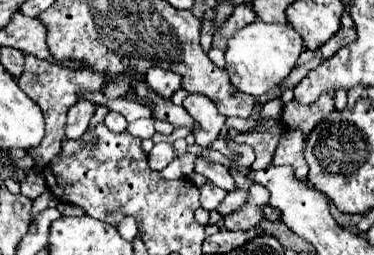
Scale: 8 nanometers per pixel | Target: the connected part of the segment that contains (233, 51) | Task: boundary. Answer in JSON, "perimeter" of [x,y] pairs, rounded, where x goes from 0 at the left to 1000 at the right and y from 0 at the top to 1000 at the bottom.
{"perimeter":[[[682,78],[676,94],[634,118],[602,196],[602,275],[612,282],[618,329],[655,369],[693,384],[714,353],[746,337],[773,282],[789,267],[789,243],[810,196],[805,141],[773,94],[709,94],[703,78]]]}

